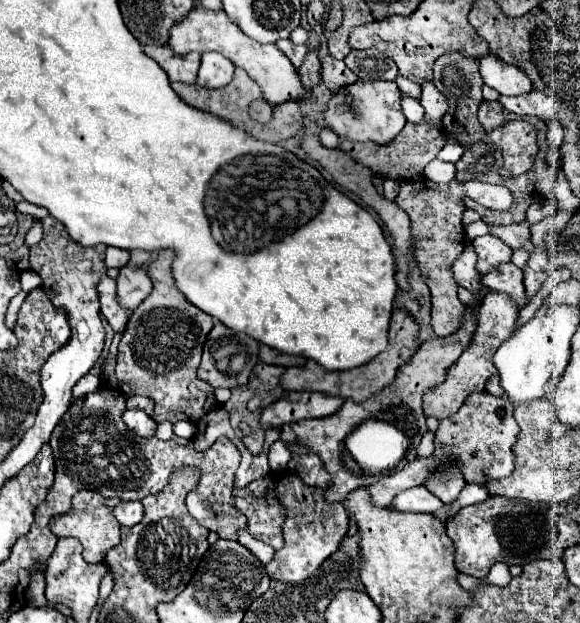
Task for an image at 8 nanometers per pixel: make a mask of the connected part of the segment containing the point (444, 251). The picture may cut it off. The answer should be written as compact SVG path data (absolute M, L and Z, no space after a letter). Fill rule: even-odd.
M430 180L418 182L402 182L400 192L396 196L396 204L410 216L414 244L416 244L416 262L422 272L424 282L432 292L432 328L438 336L454 334L462 326L462 318L466 306L458 300L458 284L452 278L452 264L462 254L464 244L464 226L462 226L462 212L466 210L463 198L470 197L490 210L510 210L514 204L514 196L506 186L488 184L480 180L469 180L464 183L449 182L435 184Z

